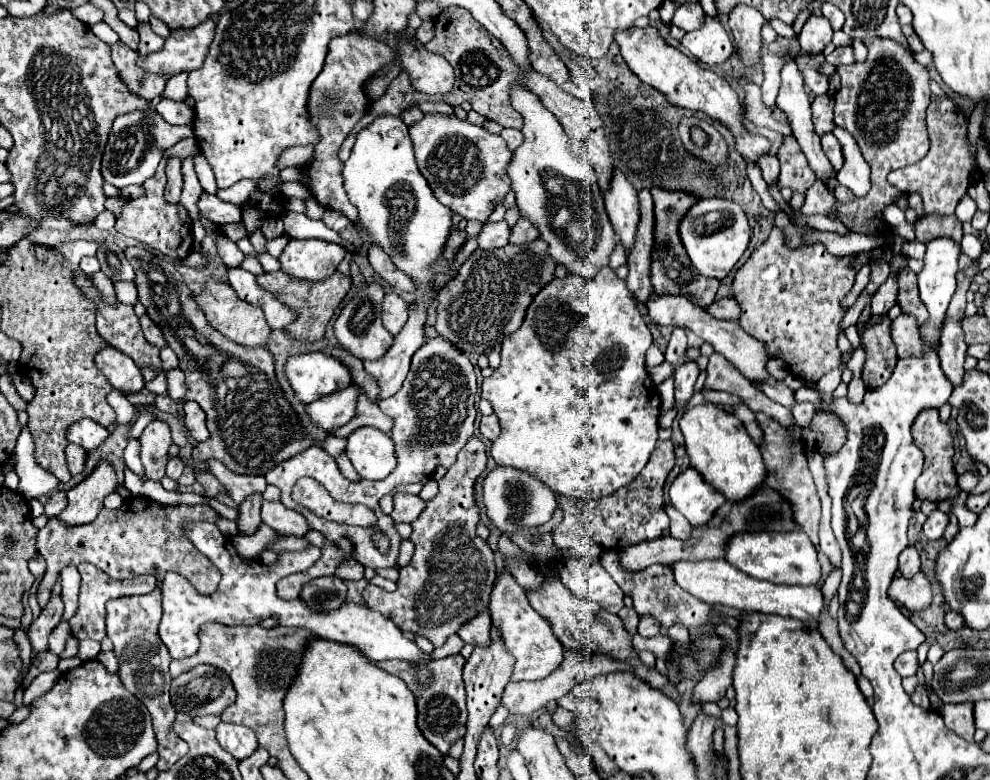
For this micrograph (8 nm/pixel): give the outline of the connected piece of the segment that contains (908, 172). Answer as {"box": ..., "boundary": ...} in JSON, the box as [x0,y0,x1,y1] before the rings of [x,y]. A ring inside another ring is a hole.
{"box":[888,82,974,214],"boundary":[[[930,82],[932,96],[930,96],[930,106],[926,114],[926,124],[930,132],[930,152],[916,164],[906,166],[902,170],[896,170],[888,176],[888,180],[912,194],[918,192],[924,200],[924,210],[926,212],[938,212],[938,214],[954,214],[956,204],[962,200],[966,194],[966,188],[970,184],[970,174],[974,170],[974,158],[968,152],[968,138],[966,138],[966,118],[960,112],[960,108],[944,96],[940,86],[936,82]]]}

